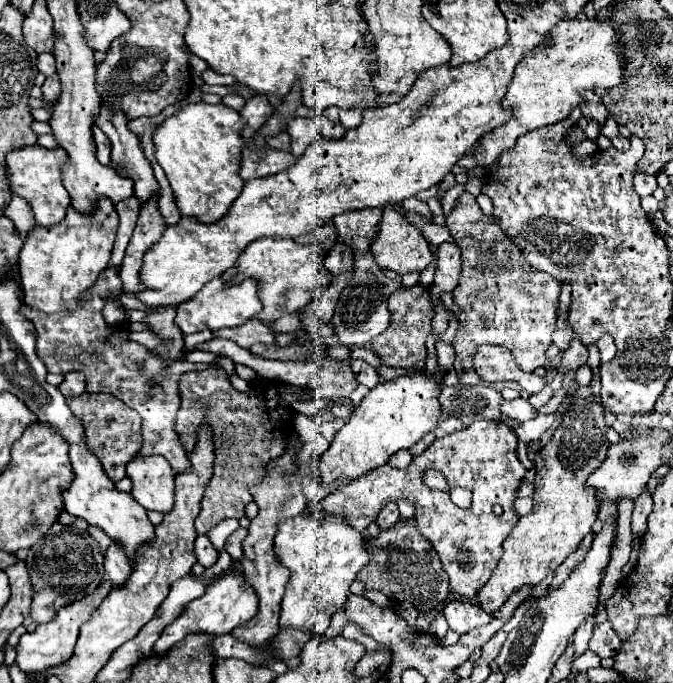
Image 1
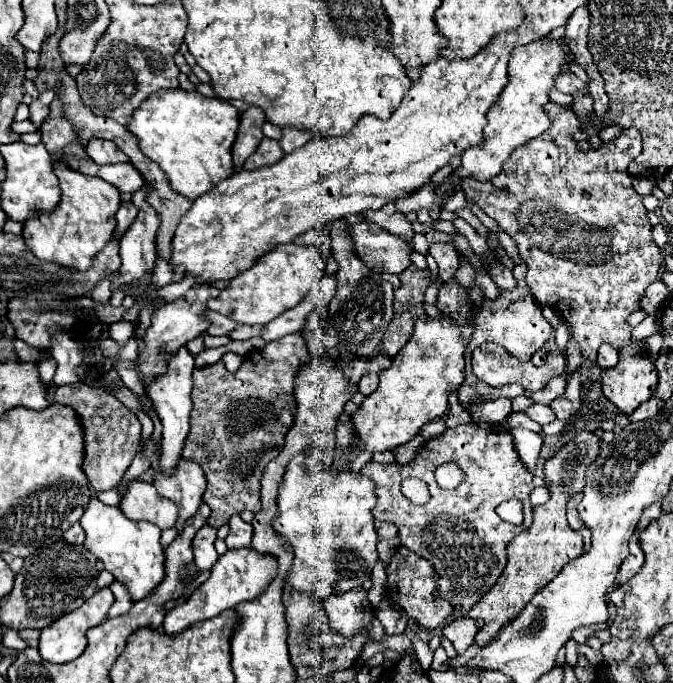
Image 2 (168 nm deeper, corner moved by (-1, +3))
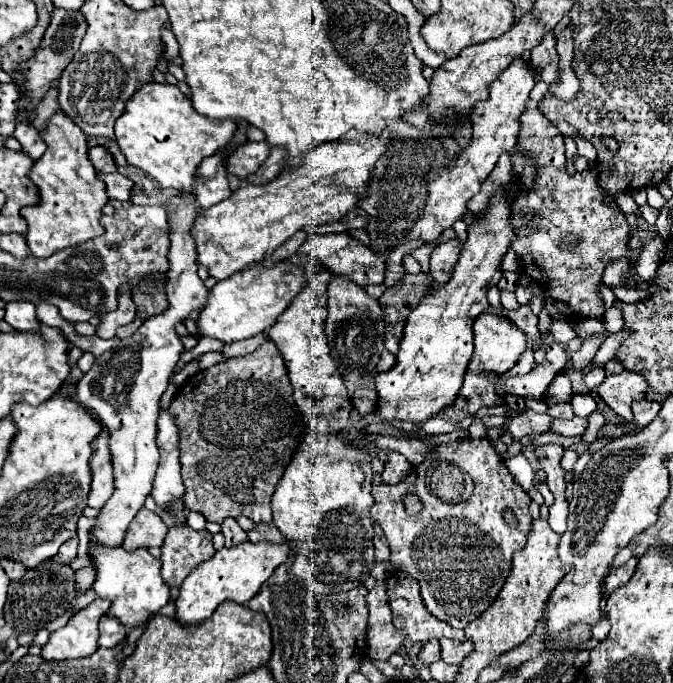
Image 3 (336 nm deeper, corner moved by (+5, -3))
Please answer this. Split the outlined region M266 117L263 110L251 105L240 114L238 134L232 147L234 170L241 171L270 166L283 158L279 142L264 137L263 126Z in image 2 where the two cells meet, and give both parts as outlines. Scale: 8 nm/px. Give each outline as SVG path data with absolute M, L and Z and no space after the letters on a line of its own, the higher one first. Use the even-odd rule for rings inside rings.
M251 105L244 113L240 114L238 134L232 147L234 170L241 171L247 158L255 152L263 139L263 126L266 117L263 110Z
M263 137L255 152L247 158L243 169L253 170L261 166L270 166L274 162L279 162L283 158L283 151L280 150L279 142L272 138Z

